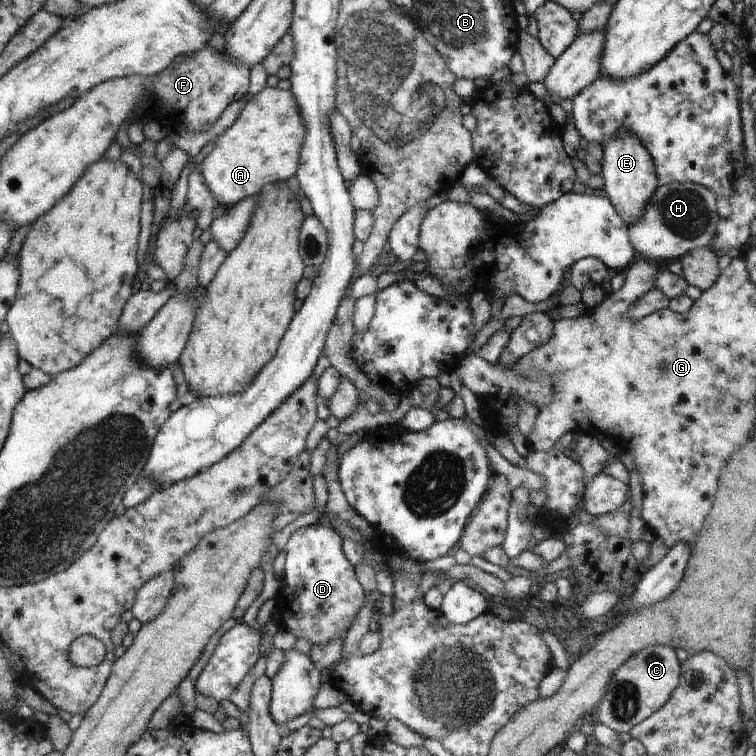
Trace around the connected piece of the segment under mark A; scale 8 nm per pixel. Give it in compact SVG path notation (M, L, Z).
M265 87L262 91L255 94L244 109L238 116L234 125L224 131L222 134L218 135L218 140L216 140L216 145L213 150L206 156L204 163L202 165L202 170L200 171L210 192L215 200L219 200L216 202L216 205L236 205L237 203L242 202L245 200L246 197L258 195L264 188L267 186L271 186L272 184L282 183L287 180L290 180L292 176L297 174L298 167L300 164L300 156L301 156L301 148L302 143L305 140L306 136L306 127L305 122L303 121L301 115L301 107L298 106L297 98L290 92L290 90L278 89L278 87Z

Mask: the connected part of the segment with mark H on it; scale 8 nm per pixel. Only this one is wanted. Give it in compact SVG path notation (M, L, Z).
M696 183L659 184L643 218L629 227L629 239L636 254L648 260L678 260L692 249L710 248L720 221L717 196L713 190Z

